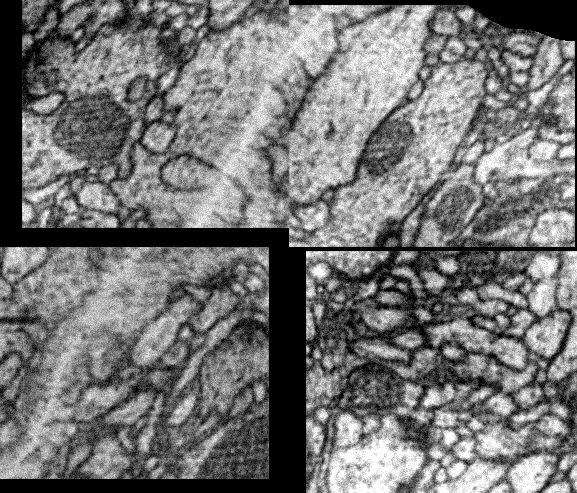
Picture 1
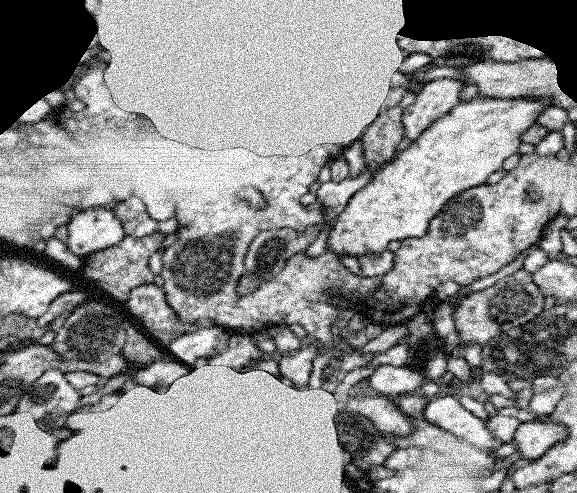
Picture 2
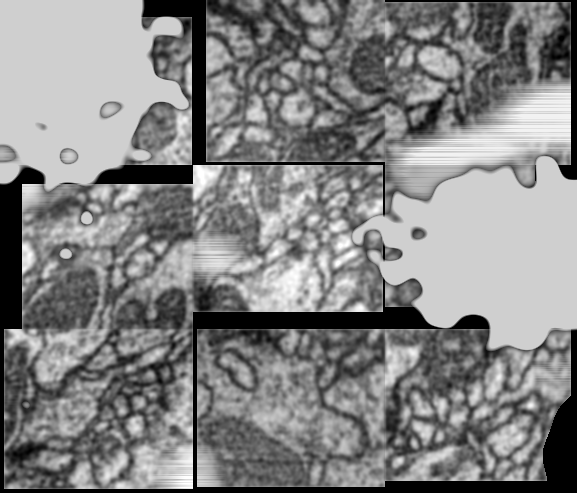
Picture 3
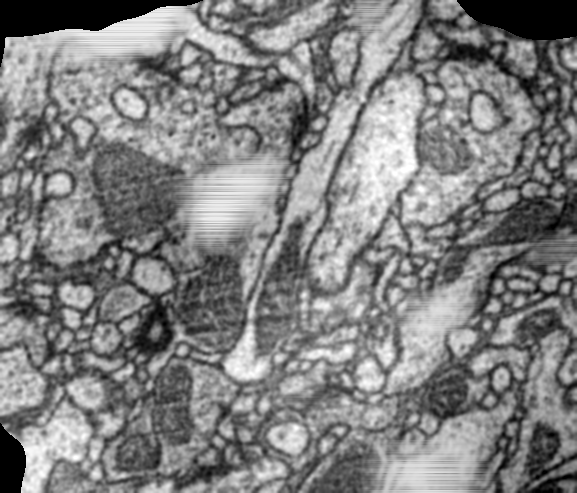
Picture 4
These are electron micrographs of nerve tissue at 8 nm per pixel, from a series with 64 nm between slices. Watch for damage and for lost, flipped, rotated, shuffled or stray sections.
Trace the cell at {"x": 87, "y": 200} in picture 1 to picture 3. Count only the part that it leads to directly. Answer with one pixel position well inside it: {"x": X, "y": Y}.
{"x": 440, "y": 61}

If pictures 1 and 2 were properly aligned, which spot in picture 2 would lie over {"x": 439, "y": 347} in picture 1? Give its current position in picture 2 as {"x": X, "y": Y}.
{"x": 425, "y": 416}

